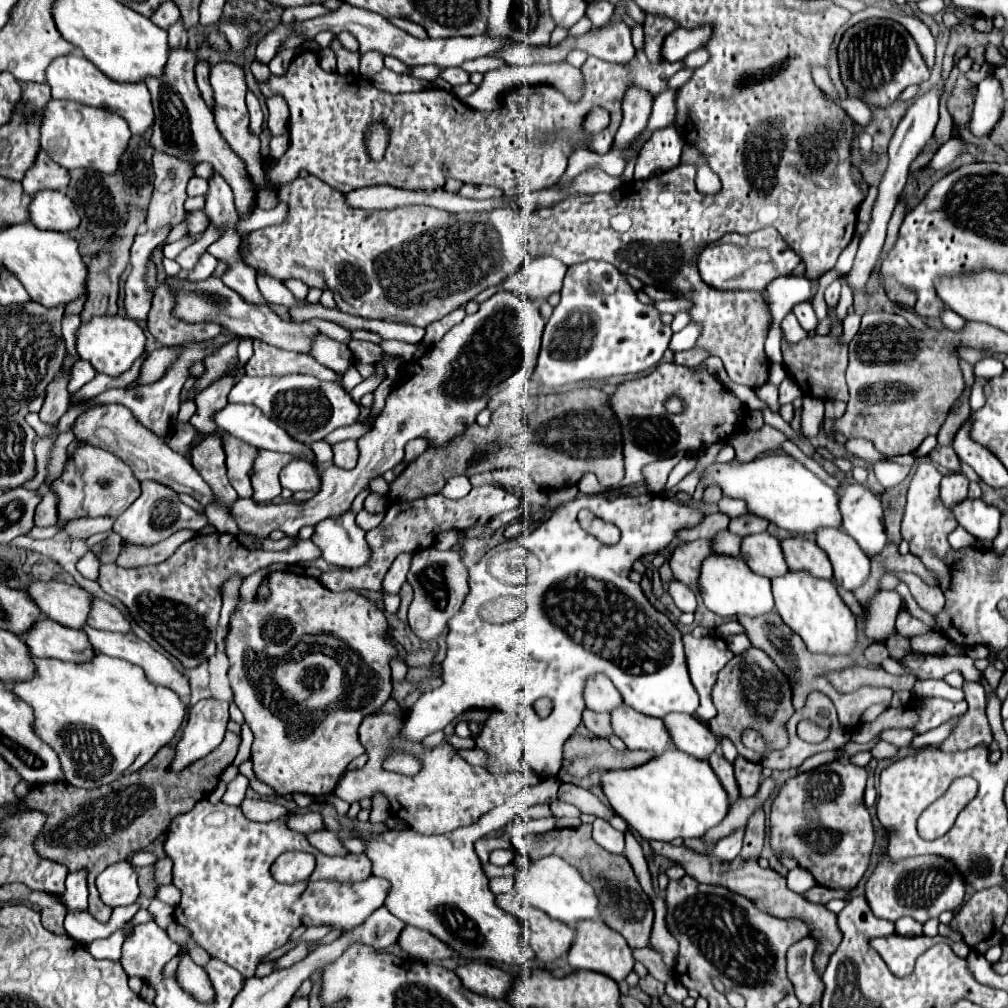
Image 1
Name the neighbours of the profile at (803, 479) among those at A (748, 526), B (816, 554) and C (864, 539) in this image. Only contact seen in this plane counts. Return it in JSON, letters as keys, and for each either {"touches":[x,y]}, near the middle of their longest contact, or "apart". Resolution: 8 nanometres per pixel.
{"A":{"touches":[761,517]},"B":{"touches":[803,536]},"C":{"touches":[839,508]}}

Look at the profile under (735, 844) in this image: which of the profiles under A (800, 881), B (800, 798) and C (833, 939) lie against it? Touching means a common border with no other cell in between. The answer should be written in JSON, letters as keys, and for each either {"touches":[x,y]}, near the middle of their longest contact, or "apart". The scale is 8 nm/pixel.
{"A":"apart","B":"apart","C":{"touches":[720,858]}}

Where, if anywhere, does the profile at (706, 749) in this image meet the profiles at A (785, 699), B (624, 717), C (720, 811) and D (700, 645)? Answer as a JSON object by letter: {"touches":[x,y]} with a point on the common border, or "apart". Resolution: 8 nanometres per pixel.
{"A":{"touches":[712,731]},"B":{"touches":[668,732]},"C":{"touches":[689,754]},"D":{"touches":[700,719]}}

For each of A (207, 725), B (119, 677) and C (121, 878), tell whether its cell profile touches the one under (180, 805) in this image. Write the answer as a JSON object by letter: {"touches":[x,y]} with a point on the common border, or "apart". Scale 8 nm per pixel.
{"A":{"touches":[196,760]},"B":{"touches":[118,776]},"C":{"touches":[96,886]}}

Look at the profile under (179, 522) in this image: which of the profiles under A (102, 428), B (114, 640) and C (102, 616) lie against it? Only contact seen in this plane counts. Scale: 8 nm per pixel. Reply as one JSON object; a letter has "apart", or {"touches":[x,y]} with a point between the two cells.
{"A":{"touches":[163,484]},"B":"apart","C":"apart"}

